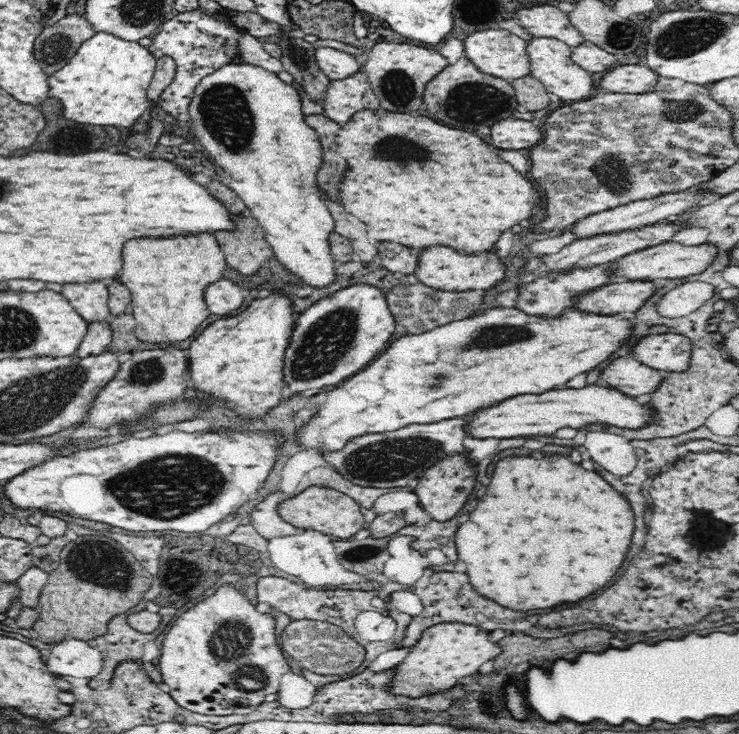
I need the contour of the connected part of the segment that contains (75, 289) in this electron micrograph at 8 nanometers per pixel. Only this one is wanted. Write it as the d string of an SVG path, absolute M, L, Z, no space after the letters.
M106 280L84 284L62 284L61 294L69 299L70 305L88 323L108 321L111 324L114 319L108 307L109 291Z

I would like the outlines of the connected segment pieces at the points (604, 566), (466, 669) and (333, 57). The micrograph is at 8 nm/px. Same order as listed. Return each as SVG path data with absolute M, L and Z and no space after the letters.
M554 454L554 456L544 456L540 460L532 458L532 456L506 456L504 460L500 460L494 468L492 474L492 482L486 490L486 494L478 500L478 506L474 512L470 512L468 522L464 522L458 532L455 534L456 550L458 558L466 564L466 572L472 588L476 588L480 594L502 602L502 606L510 606L514 610L534 610L534 608L550 608L556 606L560 602L576 602L592 592L596 592L598 588L606 586L614 574L618 572L618 568L622 566L622 558L624 552L630 546L630 538L634 534L634 512L632 506L628 504L628 500L622 494L616 494L616 490L600 476L594 474L590 470L584 470L582 466L570 462L568 458L564 458L562 454Z
M441 622L429 626L411 647L410 654L396 666L396 676L388 689L394 695L423 697L454 687L460 683L460 678L474 674L484 662L494 660L501 653L500 645L488 638L490 632L474 624Z
M315 47L320 70L330 80L340 80L363 68L353 55L330 47Z

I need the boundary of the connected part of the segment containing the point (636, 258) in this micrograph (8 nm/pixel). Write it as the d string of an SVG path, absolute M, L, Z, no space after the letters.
M672 241L664 242L664 244L650 246L616 260L611 276L618 281L653 281L656 278L684 278L700 274L716 260L717 247L707 243L700 246L683 246Z

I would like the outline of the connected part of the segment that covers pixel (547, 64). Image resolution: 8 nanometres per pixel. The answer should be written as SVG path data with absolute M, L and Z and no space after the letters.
M532 37L527 42L527 55L531 64L531 74L546 87L548 92L558 95L565 103L590 99L598 91L592 85L591 73L584 70L571 59L573 48L566 43L550 37Z

